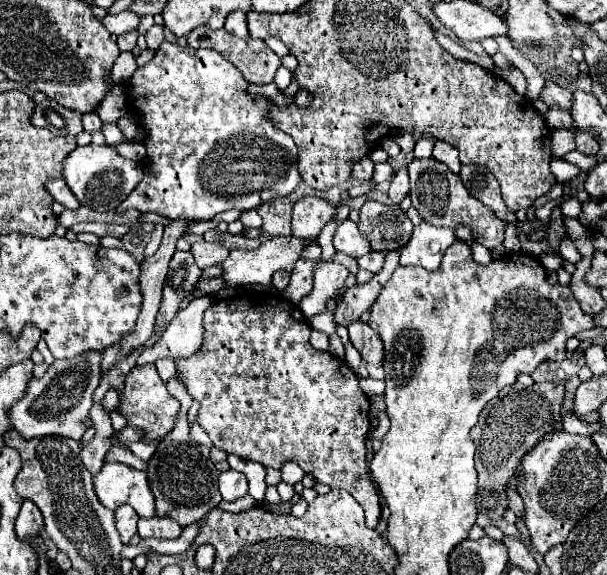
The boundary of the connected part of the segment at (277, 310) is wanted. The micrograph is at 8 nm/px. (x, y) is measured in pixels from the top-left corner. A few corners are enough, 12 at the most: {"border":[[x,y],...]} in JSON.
{"border":[[269,292],[177,364],[213,444],[297,462],[375,528],[369,398]]}

